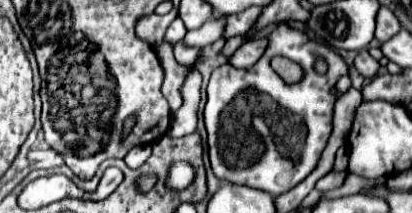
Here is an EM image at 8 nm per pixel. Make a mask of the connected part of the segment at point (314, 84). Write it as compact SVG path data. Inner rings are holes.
M287 21L277 23L267 39L269 45L263 57L251 69L221 65L211 73L205 127L209 133L211 167L219 179L281 195L301 183L317 167L333 131L333 107L337 101L333 89L343 75L349 75L349 65L331 47L309 39L303 29L291 27ZM275 55L299 63L305 73L303 79L291 85L285 83L269 65ZM315 55L327 61L329 71L325 75L315 73ZM245 159L251 163L245 167L239 165L245 163Z

